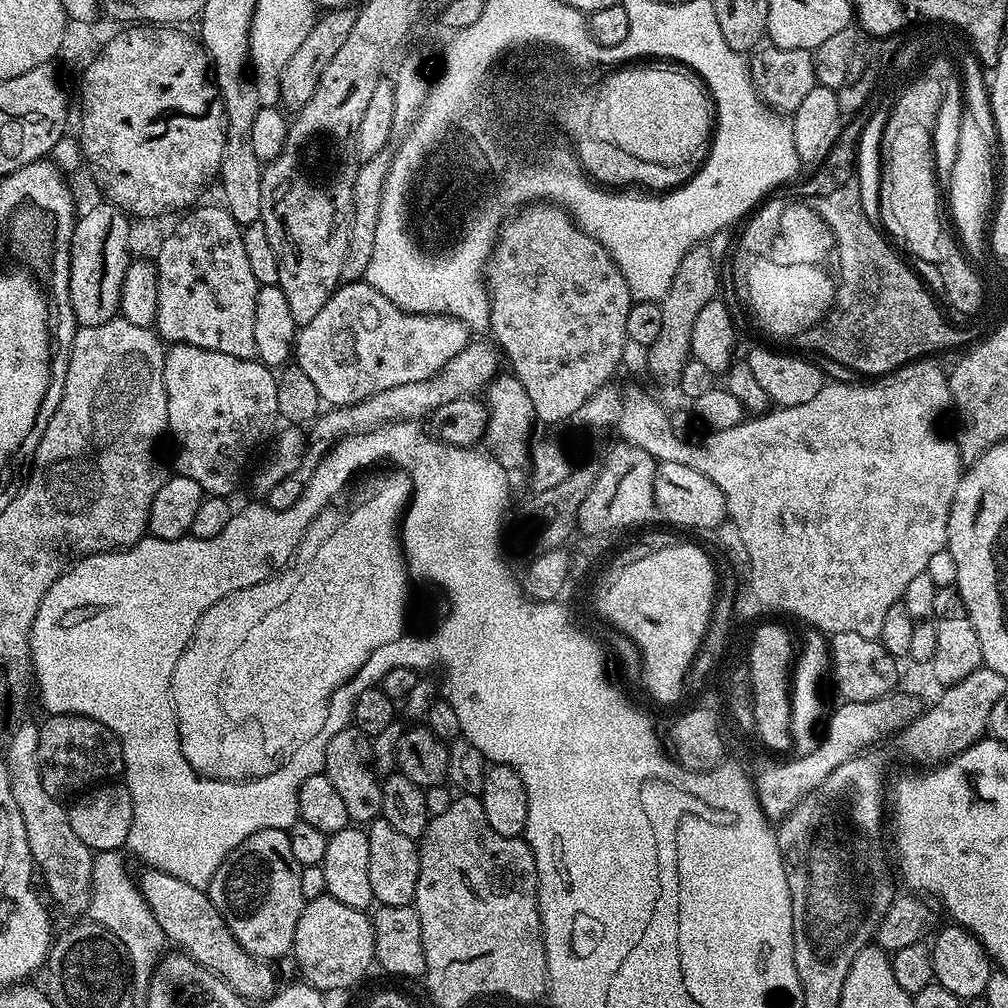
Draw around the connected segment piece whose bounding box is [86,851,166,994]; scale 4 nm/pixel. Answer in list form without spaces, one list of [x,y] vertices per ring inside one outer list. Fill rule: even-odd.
[[[119,851],[101,852],[93,859],[92,896],[86,912],[95,923],[110,929],[112,935],[120,939],[132,963],[132,979],[134,981],[135,991],[144,994],[147,993],[152,974],[155,971],[156,961],[165,951],[163,948],[166,947],[166,941],[160,928],[155,926],[147,926],[148,928],[144,928],[144,920],[146,924],[144,900],[140,896],[139,887],[137,887],[133,881],[131,884],[131,882],[124,877],[124,864],[120,861],[120,855],[121,853]],[[115,900],[128,907],[128,912],[132,915],[132,920],[116,920],[112,924],[112,903],[114,903]]]

